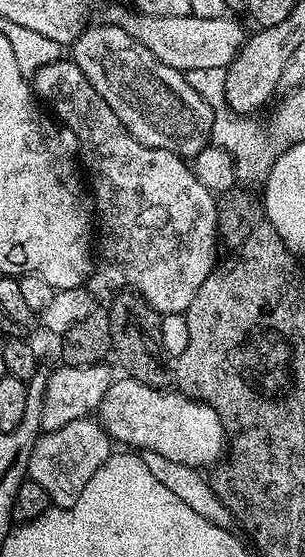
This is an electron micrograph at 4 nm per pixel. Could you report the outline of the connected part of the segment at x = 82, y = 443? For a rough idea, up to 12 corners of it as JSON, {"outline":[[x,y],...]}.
{"outline":[[81,417],[32,447],[26,472],[67,509],[111,456]]}

